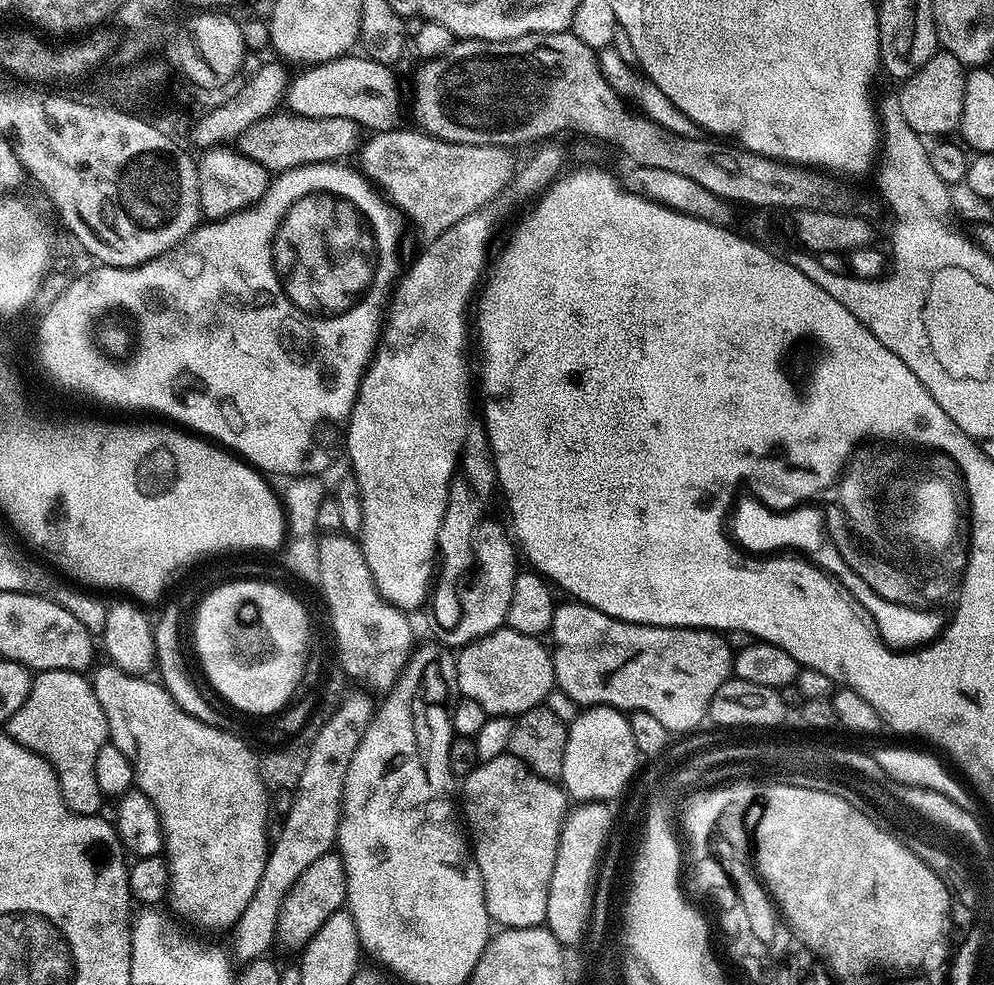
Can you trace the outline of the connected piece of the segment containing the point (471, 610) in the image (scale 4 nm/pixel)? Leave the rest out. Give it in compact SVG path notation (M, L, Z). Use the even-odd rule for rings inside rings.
M483 518L477 524L473 534L473 550L475 552L474 575L472 585L465 587L462 592L462 614L452 631L443 633L443 643L448 646L463 646L472 640L490 634L494 630L505 627L510 610L510 598L514 596L514 582L518 565L518 548L510 535L509 529L504 528L496 520Z

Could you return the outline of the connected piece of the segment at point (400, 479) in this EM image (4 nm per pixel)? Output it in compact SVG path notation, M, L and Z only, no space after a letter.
M485 206L474 214L466 214L466 218L462 218L462 222L454 222L454 226L450 226L442 234L431 237L425 243L428 245L425 246L424 253L409 268L407 265L406 271L399 279L394 295L391 297L390 307L386 312L386 323L382 328L382 335L377 343L372 362L368 365L368 371L360 380L360 393L356 395L352 413L348 416L346 431L348 431L348 456L352 459L350 472L351 475L356 477L360 487L360 501L362 502L362 524L358 533L358 543L362 554L366 558L366 566L370 566L370 574L374 578L376 588L381 596L385 600L389 600L395 608L401 610L416 608L424 599L426 601L429 599L430 585L434 580L432 563L435 565L438 560L439 528L443 524L443 515L446 514L447 492L450 490L452 477L457 473L460 452L463 450L463 440L468 433L470 423L470 417L468 417L468 356L464 351L468 348L470 305L485 279L486 269L489 267L488 247L492 244L492 235L496 232L496 223L500 220L499 214L491 212L492 210L491 207Z

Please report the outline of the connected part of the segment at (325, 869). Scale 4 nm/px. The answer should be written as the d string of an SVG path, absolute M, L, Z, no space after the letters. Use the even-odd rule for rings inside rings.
M335 851L322 854L313 862L307 870L302 870L298 882L290 886L290 894L282 902L282 910L278 914L278 926L276 927L276 939L288 948L300 950L307 945L308 940L330 918L330 914L341 911L345 907L346 878L344 877L344 863L340 861Z

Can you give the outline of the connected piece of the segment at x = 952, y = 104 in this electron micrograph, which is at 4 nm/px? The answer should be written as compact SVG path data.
M937 50L930 62L922 66L899 85L898 95L902 106L902 118L906 118L910 130L922 138L944 138L955 133L962 118L962 98L966 98L966 66L954 54Z

